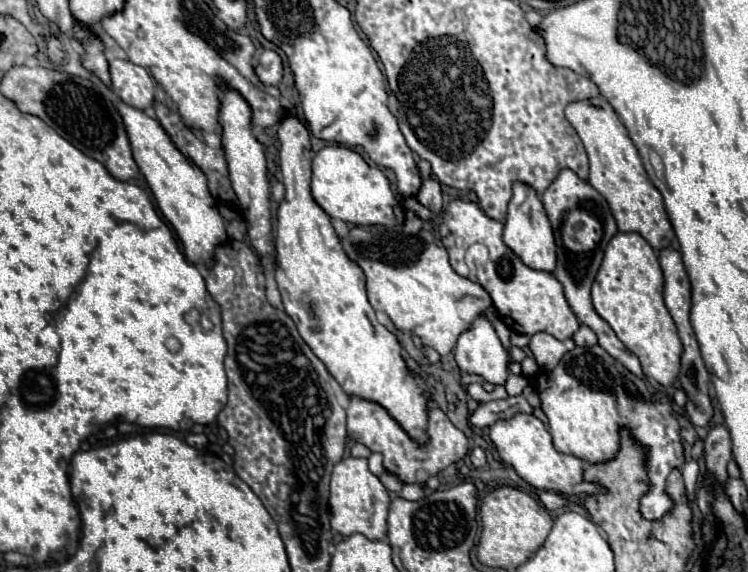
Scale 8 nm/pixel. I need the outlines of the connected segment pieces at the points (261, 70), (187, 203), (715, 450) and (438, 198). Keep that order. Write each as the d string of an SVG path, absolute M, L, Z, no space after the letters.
M264 50L258 60L256 74L262 82L276 86L282 80L282 58L274 50Z
M116 102L116 108L122 116L134 160L140 166L158 202L160 212L174 226L184 246L186 258L192 264L204 262L206 266L210 266L210 250L214 250L214 246L218 246L218 242L222 242L222 238L228 238L228 236L226 236L224 220L216 208L216 202L208 192L204 172L174 146L174 142L170 140L170 136L166 134L166 130L160 126L156 118L146 116L142 110L132 108L124 102Z
M722 424L714 426L704 438L704 448L706 448L706 468L714 472L718 484L722 486L722 482L726 482L728 478L726 464L732 458L732 442L728 430Z
M426 178L416 198L418 198L418 202L420 202L422 206L430 208L434 214L444 212L444 206L442 206L442 190L440 190L440 182L438 182L438 180Z

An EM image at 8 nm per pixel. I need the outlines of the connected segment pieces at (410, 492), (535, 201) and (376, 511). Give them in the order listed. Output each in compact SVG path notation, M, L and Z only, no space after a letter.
M406 484L406 486L402 488L400 496L406 498L406 500L418 500L418 498L424 496L424 490L426 490L426 486L420 486L420 484Z
M524 182L512 184L512 200L508 202L508 214L504 222L504 242L510 250L514 250L522 258L522 262L526 262L526 266L534 270L550 270L550 272L554 270L556 244L554 244L554 234L552 234L546 210L536 190Z
M344 458L334 466L330 482L330 525L333 531L342 536L364 534L370 540L386 540L388 534L388 506L390 496L376 474L368 470L366 458Z

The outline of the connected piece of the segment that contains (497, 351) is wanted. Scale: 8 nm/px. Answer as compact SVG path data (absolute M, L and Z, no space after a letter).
M484 314L476 316L472 326L458 336L454 356L462 372L480 374L496 386L506 382L508 352Z

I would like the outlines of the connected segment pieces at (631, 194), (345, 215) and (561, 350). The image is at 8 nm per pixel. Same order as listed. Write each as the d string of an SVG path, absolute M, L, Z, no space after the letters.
M590 98L590 100L576 100L566 106L566 118L572 124L572 128L578 132L586 154L590 158L590 176L588 182L606 198L618 230L620 232L638 232L642 234L654 250L662 250L672 244L674 230L670 226L668 214L664 210L662 194L656 190L656 186L650 182L642 160L638 156L636 146L626 134L626 128L622 126L618 114L612 110L612 106L602 98Z
M324 146L312 160L312 196L332 218L356 226L394 226L404 222L404 208L394 198L388 178L376 166L370 166L358 152L346 146Z
M538 332L538 334L530 336L530 344L528 344L538 366L542 366L544 370L552 370L560 362L562 354L566 354L575 347L576 344L572 342L572 338L560 342L546 332Z

